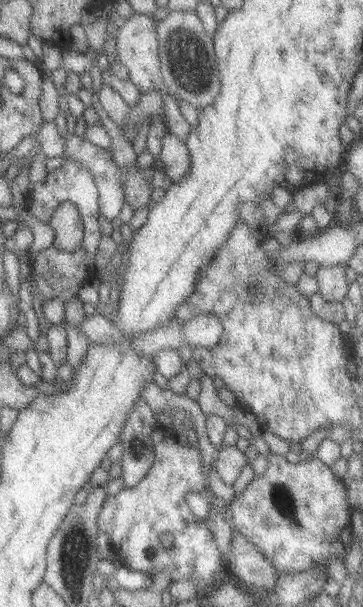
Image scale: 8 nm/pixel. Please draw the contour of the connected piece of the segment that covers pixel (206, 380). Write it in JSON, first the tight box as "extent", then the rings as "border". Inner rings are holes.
{"extent":[196,374,235,428],"border":[[[204,374],[199,378],[199,394],[196,403],[205,417],[215,416],[221,418],[227,428],[235,426],[233,420],[233,408],[227,406],[219,397],[217,397],[215,386],[212,383],[212,377],[205,376]]]}

